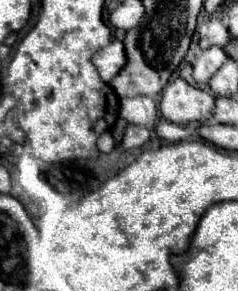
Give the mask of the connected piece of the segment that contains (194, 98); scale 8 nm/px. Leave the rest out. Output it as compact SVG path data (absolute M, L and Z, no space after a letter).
M175 78L159 92L159 112L175 124L207 122L213 112L213 96L183 78Z

